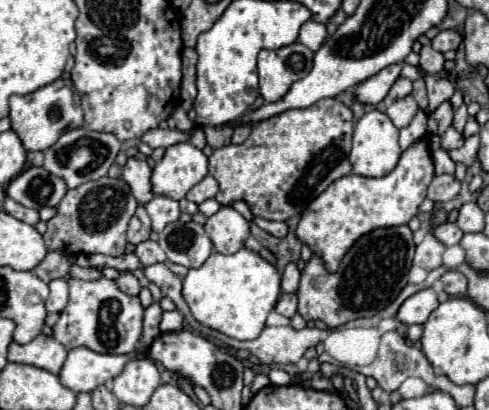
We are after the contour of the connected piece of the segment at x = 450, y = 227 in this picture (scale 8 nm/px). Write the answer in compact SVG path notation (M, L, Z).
M442 223L442 225L438 225L438 227L434 229L434 237L436 237L440 243L448 245L448 247L460 243L462 235L464 235L464 233L456 227L456 223Z

